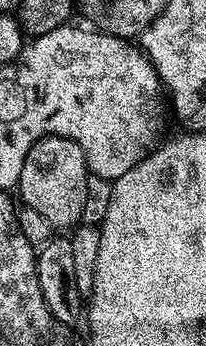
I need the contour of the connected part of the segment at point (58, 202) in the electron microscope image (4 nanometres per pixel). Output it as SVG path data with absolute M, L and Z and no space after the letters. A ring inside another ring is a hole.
M44 136L26 154L26 162L20 171L18 193L24 199L23 207L34 210L43 223L56 230L72 230L85 219L88 180L88 163L84 161L77 144L61 136Z

